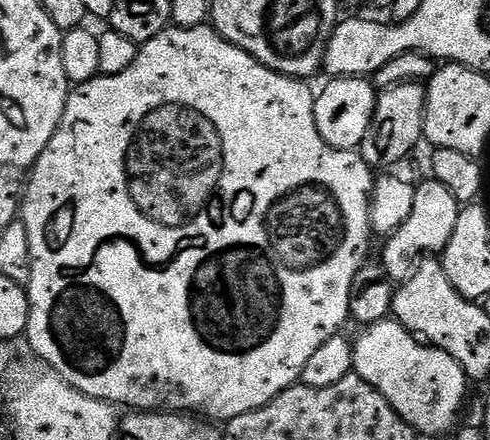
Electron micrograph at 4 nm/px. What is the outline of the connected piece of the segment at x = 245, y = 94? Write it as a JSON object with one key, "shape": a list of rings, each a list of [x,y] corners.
{"shape":[[[210,24],[198,25],[181,29],[168,27],[153,39],[139,45],[139,54],[125,71],[117,75],[95,77],[83,85],[74,86],[67,94],[65,115],[53,135],[49,139],[49,147],[36,159],[30,170],[31,178],[27,181],[27,190],[21,193],[21,220],[25,223],[25,231],[29,231],[29,251],[31,252],[31,282],[26,285],[27,298],[31,304],[29,323],[25,334],[26,344],[30,352],[40,361],[44,361],[51,369],[56,369],[74,389],[89,395],[98,401],[106,401],[112,406],[128,405],[131,411],[178,411],[186,415],[202,415],[215,423],[226,423],[237,415],[245,415],[257,407],[265,407],[281,391],[291,388],[302,378],[305,363],[325,343],[325,339],[340,336],[342,327],[351,317],[351,288],[357,271],[368,264],[367,252],[371,249],[371,192],[375,186],[376,174],[370,165],[363,162],[358,152],[349,149],[334,149],[321,139],[315,122],[316,94],[306,80],[297,77],[286,77],[269,67],[265,67],[253,55],[249,55],[241,47],[229,43]]]}

